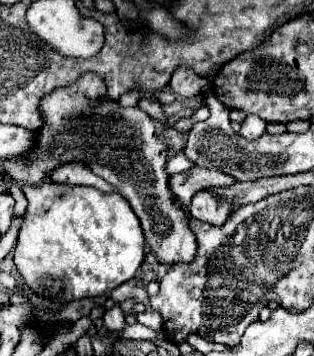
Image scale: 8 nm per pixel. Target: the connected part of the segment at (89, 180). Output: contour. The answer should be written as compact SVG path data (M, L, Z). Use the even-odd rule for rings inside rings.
M69 163L69 165L61 165L57 167L57 171L53 171L51 175L53 181L59 183L73 183L73 185L91 185L95 189L104 192L117 192L113 185L109 185L107 181L103 181L101 177L95 177L93 171L89 171L87 167L83 167L83 163Z

